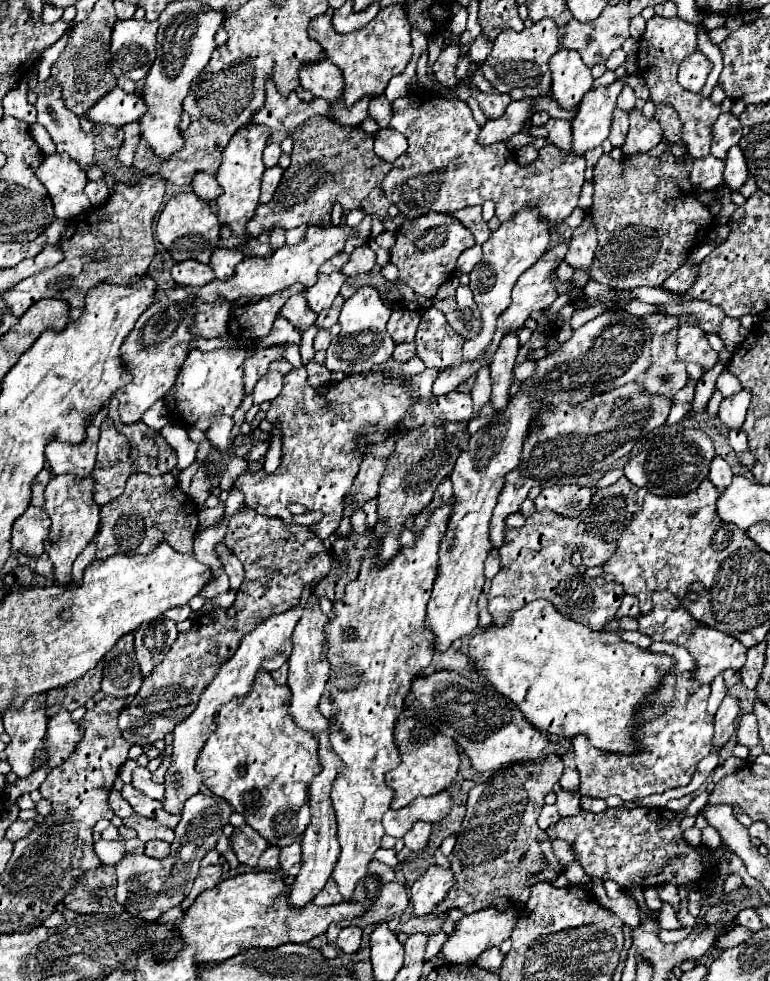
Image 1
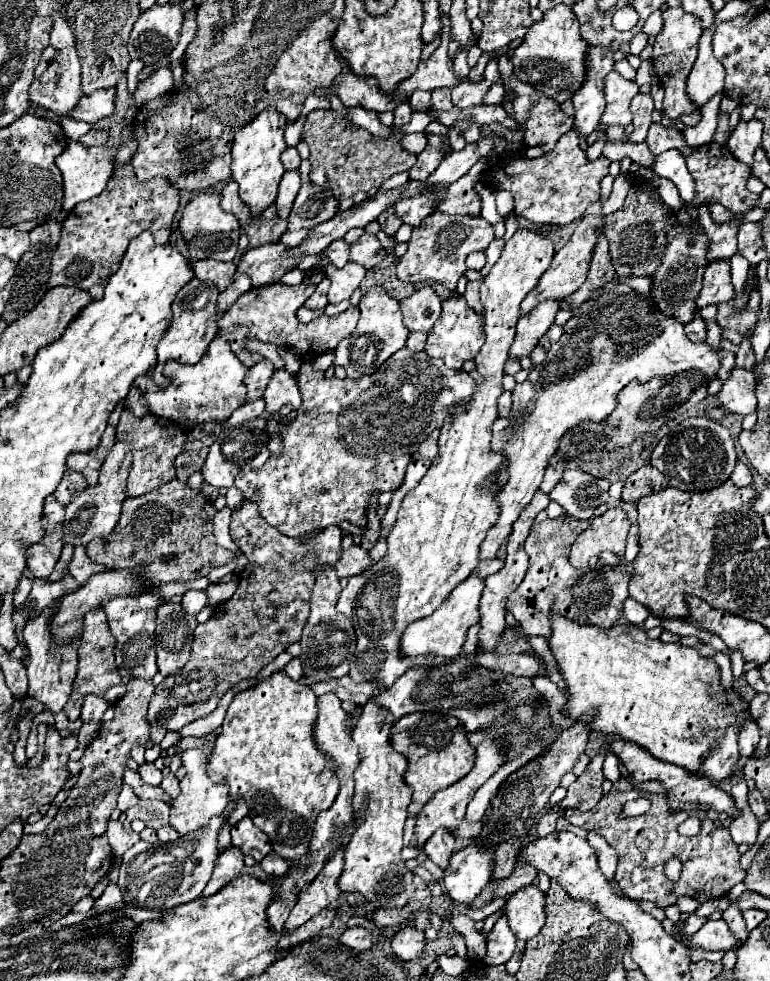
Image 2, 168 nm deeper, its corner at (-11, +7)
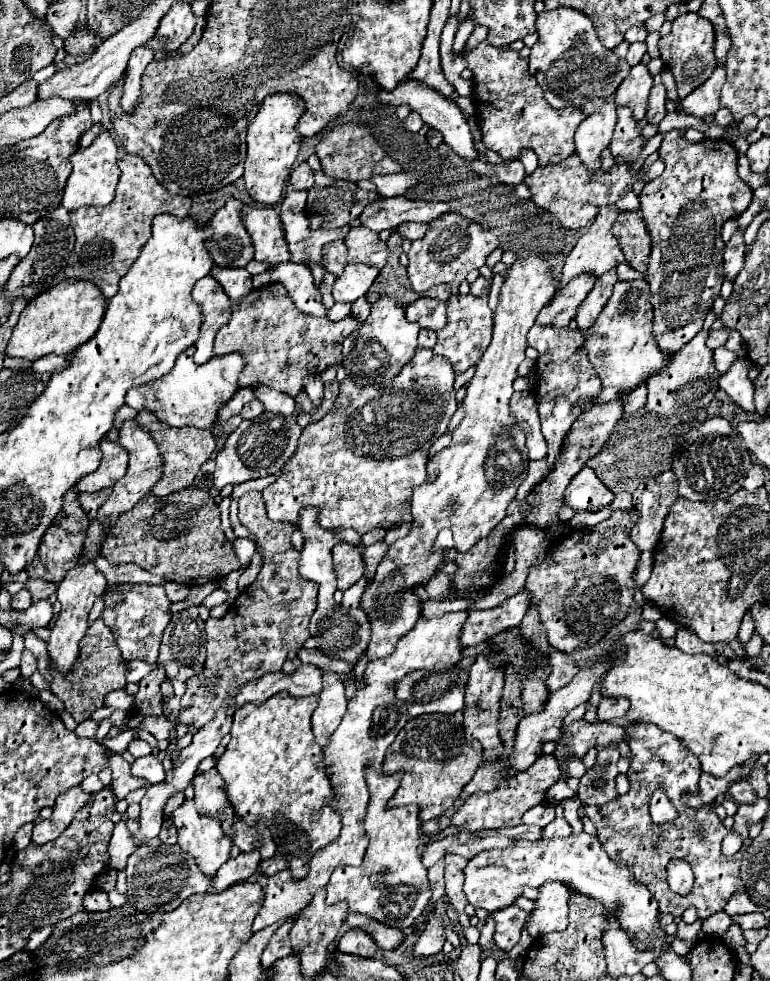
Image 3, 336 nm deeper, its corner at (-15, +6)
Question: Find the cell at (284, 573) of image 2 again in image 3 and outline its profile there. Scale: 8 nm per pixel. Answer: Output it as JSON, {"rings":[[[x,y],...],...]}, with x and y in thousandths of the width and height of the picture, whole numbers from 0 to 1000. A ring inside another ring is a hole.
{"rings":[[[323,501],[310,509],[310,531],[331,545],[334,562],[342,566],[339,582],[336,582],[331,594],[326,594],[318,602],[313,602],[310,609],[300,615],[292,629],[266,633],[269,672],[264,678],[264,684],[258,688],[251,688],[245,694],[240,694],[243,704],[238,708],[238,710],[253,710],[253,719],[238,721],[230,729],[230,735],[240,737],[243,741],[253,739],[256,743],[261,743],[264,739],[269,739],[279,731],[279,727],[310,706],[316,696],[334,694],[336,690],[342,690],[347,686],[365,684],[375,664],[391,662],[396,651],[401,649],[399,637],[401,637],[404,625],[409,623],[409,617],[412,617],[412,596],[388,586],[391,564],[386,560],[381,560],[381,556],[378,556],[381,535],[362,535],[362,531],[352,531],[342,519],[342,509],[336,507],[334,501]]]}

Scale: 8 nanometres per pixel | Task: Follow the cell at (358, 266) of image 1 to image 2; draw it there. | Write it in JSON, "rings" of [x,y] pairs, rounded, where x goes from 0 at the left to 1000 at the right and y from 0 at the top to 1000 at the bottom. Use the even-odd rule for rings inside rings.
{"rings":[[[471,239],[464,247],[456,249],[456,267],[469,269],[474,273],[484,273],[490,271],[497,263],[503,261],[500,253],[495,251],[495,247],[490,245],[490,241],[484,239]]]}

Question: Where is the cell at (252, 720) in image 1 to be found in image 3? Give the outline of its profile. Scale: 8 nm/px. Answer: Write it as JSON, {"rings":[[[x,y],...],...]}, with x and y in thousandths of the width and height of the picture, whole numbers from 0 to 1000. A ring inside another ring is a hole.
{"rings":[[[355,708],[352,713],[331,719],[318,717],[303,729],[300,741],[300,755],[292,768],[282,774],[284,790],[292,796],[292,806],[305,823],[308,831],[323,839],[334,841],[342,839],[360,859],[360,870],[368,872],[375,880],[375,886],[383,896],[394,896],[401,890],[401,876],[412,865],[435,857],[443,847],[443,831],[435,825],[435,808],[430,802],[427,792],[422,790],[417,761],[406,755],[404,745],[404,729],[409,725],[412,710],[381,710],[381,708]]]}

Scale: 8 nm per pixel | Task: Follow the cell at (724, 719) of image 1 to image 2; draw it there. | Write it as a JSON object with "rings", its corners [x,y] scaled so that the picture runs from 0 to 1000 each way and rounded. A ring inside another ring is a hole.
{"rings":[[[949,742],[942,752],[936,754],[934,762],[913,777],[910,789],[923,793],[929,799],[939,797],[952,791],[960,775],[960,762],[957,762],[957,746]]]}

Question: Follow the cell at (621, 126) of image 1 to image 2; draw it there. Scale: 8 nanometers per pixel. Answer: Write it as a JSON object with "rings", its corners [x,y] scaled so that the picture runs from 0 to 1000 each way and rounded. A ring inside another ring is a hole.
{"rings":[[[827,96],[819,102],[819,114],[822,114],[822,137],[819,137],[819,145],[835,145],[840,139],[840,133],[845,128],[845,116],[848,116],[851,108],[848,108],[848,100],[845,96]]]}

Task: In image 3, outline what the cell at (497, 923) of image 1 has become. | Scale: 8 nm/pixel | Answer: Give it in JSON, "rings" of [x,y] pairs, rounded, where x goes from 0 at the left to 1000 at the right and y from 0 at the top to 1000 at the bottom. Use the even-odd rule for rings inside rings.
{"rings":[[[726,898],[700,904],[695,925],[682,939],[682,947],[692,957],[716,949],[731,949],[736,945],[739,912],[742,908],[734,902],[726,902]]]}

